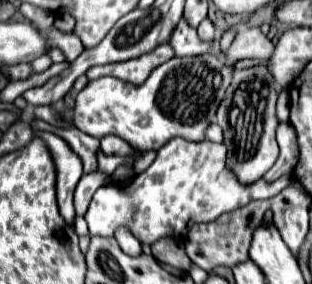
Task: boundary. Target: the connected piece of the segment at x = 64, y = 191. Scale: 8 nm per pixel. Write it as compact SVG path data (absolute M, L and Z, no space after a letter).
M39 132L39 136L45 140L45 144L51 150L51 156L55 160L57 168L57 202L59 202L59 212L73 226L75 220L75 210L73 210L73 192L77 186L77 180L83 176L83 166L79 156L67 146L65 140L51 132Z

